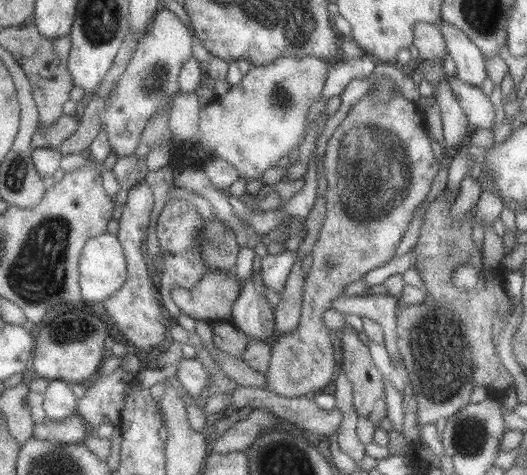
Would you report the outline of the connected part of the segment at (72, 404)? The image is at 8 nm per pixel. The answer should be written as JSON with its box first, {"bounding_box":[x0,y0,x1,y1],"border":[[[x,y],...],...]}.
{"bounding_box":[44,380,80,420],"border":[[[52,380],[45,394],[44,406],[52,420],[64,420],[77,413],[80,399],[70,382]]]}

